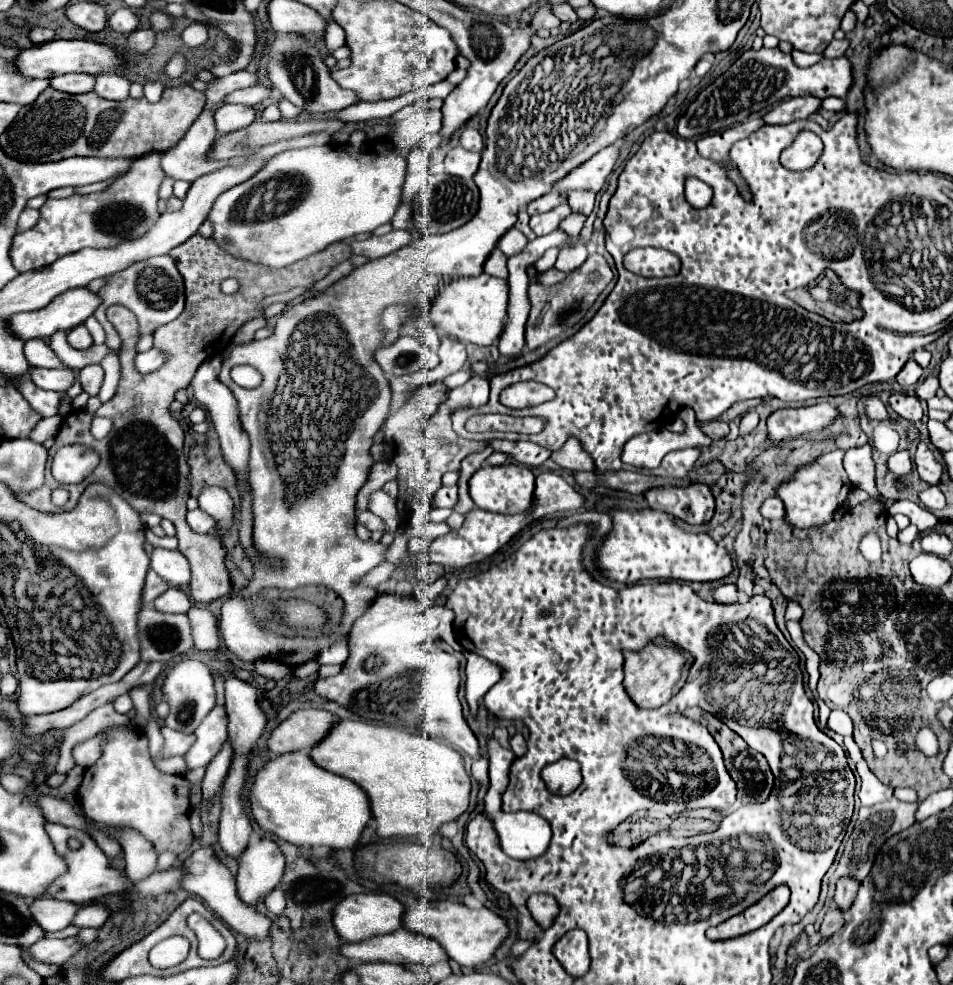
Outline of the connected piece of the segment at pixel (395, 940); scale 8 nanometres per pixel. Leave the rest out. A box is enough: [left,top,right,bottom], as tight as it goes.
[340,928,448,966]

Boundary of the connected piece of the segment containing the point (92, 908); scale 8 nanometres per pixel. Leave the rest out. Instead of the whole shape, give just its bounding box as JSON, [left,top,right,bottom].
[74,902,110,928]

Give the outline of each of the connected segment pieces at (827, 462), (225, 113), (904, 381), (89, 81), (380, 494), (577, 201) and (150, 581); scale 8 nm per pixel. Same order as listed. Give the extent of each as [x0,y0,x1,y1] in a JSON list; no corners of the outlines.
[[776,450,852,528],[214,104,254,134],[896,358,922,386],[50,74,94,94],[370,490,401,532],[568,190,596,214],[142,568,170,606]]

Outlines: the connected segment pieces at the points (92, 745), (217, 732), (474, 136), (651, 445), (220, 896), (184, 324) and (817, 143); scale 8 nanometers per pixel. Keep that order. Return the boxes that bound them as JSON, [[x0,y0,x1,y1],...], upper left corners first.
[[72,734,106,768],[186,706,228,770],[460,128,484,152],[622,407,713,468],[182,846,272,938],[18,234,352,604],[780,132,822,170]]

